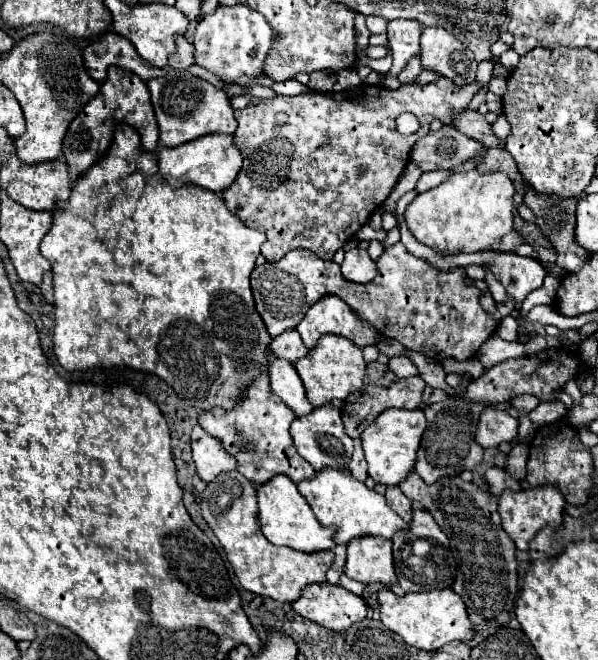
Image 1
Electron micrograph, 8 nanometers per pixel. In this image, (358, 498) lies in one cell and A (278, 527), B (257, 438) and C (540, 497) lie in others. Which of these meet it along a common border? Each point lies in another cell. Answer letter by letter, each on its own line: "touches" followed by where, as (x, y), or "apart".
A: touches (314, 514)
B: touches (308, 478)
C: apart

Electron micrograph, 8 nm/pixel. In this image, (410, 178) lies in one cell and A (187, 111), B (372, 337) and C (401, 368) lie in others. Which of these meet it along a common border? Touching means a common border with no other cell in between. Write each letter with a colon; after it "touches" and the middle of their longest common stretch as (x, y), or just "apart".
A: apart
B: apart
C: apart

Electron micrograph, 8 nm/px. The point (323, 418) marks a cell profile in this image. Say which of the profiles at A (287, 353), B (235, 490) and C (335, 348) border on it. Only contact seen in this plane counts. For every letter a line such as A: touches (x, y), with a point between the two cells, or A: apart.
A: apart
B: apart
C: touches (321, 405)

